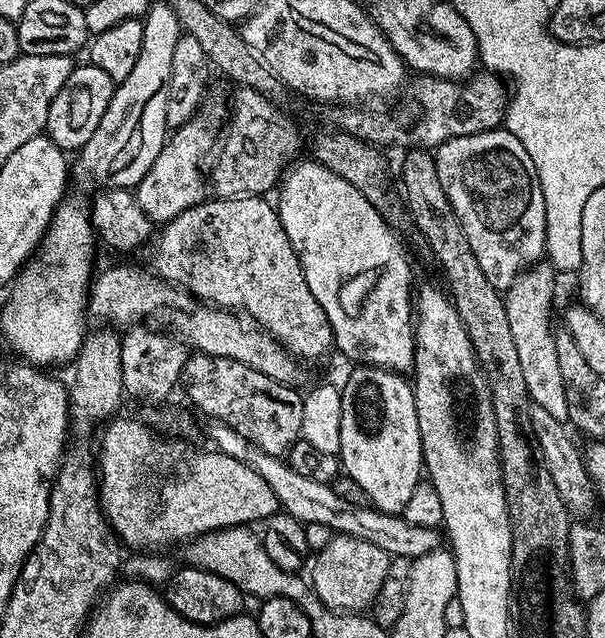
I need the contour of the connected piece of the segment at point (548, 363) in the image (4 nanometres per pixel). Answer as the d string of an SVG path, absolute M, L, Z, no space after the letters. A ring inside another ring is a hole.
M531 264L505 290L504 300L508 311L508 327L512 327L512 339L516 343L524 383L528 383L530 400L544 407L544 411L548 411L548 415L553 415L557 421L565 422L568 418L568 395L564 395L564 375L560 371L560 355L556 355L556 329L550 326L554 277L555 270L549 264Z

